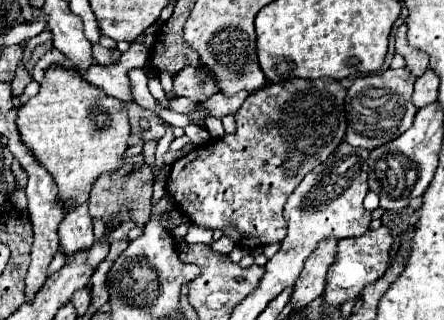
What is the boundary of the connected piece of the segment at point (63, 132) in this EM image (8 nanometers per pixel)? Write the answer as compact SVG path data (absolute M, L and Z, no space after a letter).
M61 65L45 69L39 93L19 107L17 127L23 143L53 175L59 187L59 201L69 209L87 201L91 185L101 173L133 161L121 159L131 135L125 103L89 85L77 71Z

